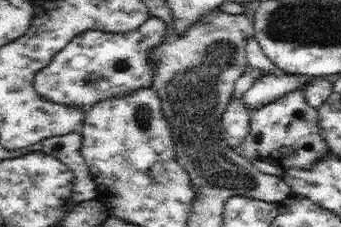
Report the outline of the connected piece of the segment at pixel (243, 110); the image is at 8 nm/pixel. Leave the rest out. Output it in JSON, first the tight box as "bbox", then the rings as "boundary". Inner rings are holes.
{"bbox":[221,98,250,150],"boundary":[[[232,98],[224,111],[221,120],[221,140],[225,142],[230,149],[239,150],[250,132],[250,108],[248,108],[241,99]]]}

